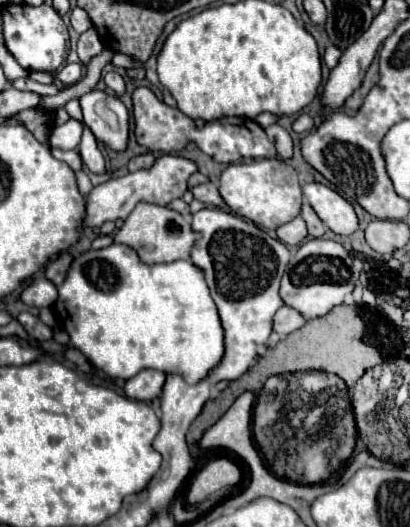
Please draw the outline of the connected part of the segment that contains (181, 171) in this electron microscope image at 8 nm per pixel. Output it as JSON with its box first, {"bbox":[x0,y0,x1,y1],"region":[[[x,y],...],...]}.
{"bbox":[85,153,197,227],"region":[[[163,153],[161,157],[155,159],[155,163],[149,169],[139,169],[135,173],[127,173],[123,177],[109,179],[107,183],[97,185],[87,197],[87,215],[85,215],[85,225],[89,227],[101,227],[105,221],[117,221],[125,219],[139,201],[149,201],[157,205],[169,205],[173,199],[183,197],[187,191],[187,181],[189,177],[197,171],[197,163],[181,157],[181,155],[171,155]]]}

